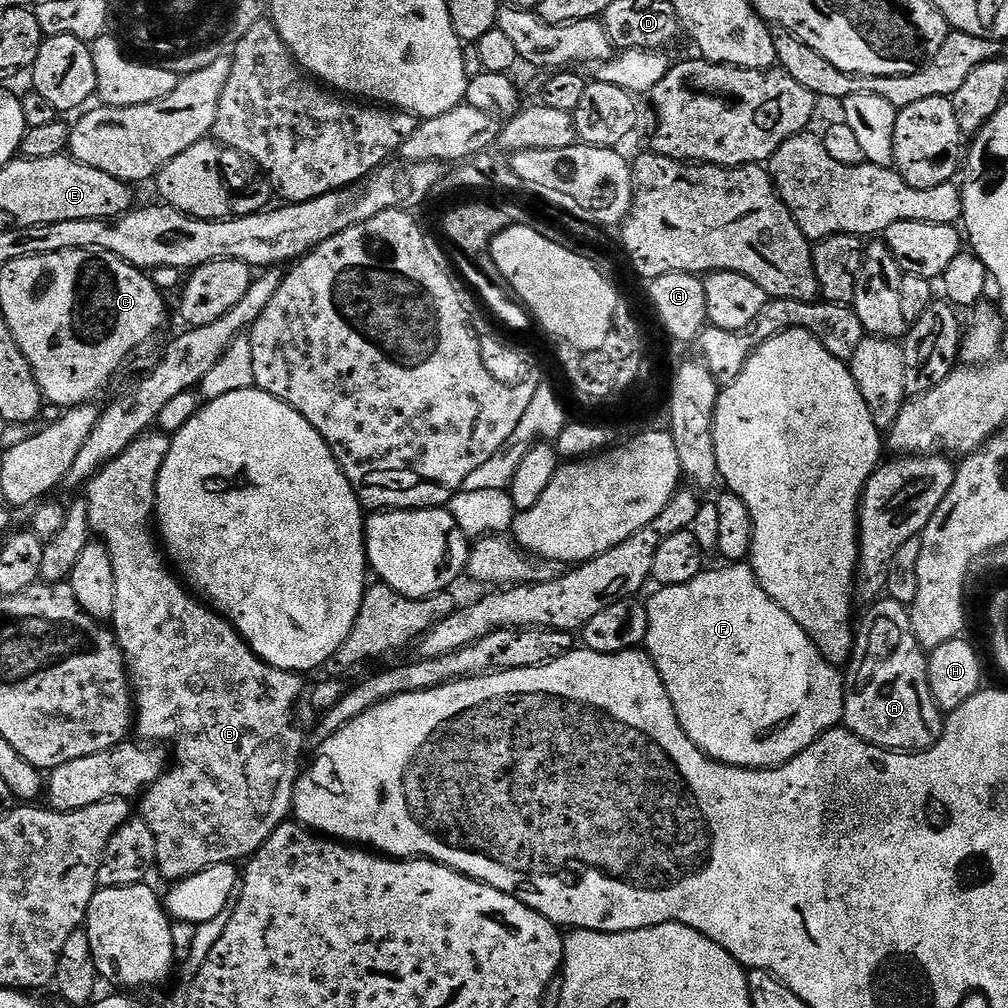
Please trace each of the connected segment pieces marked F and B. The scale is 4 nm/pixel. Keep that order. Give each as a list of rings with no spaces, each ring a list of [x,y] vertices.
[[[732,562],[724,567],[728,568],[716,568],[713,572],[701,570],[694,579],[685,584],[669,588],[657,587],[655,589],[657,592],[646,600],[648,633],[644,644],[666,686],[666,694],[670,694],[670,702],[674,702],[678,722],[706,756],[723,764],[733,764],[736,768],[776,768],[780,764],[790,762],[798,754],[802,754],[802,750],[806,750],[806,746],[814,743],[824,732],[841,727],[844,719],[845,677],[840,676],[841,669],[837,665],[831,664],[821,654],[818,646],[806,634],[806,630],[802,630],[802,626],[798,626],[798,622],[794,622],[794,618],[790,618],[790,614],[786,614],[786,610],[778,606],[778,602],[774,602],[770,594],[766,594],[766,590],[762,590],[751,563]]]
[[[159,430],[145,432],[133,444],[126,446],[126,450],[122,450],[122,454],[118,454],[118,458],[110,461],[88,481],[86,499],[90,510],[90,526],[93,533],[98,537],[99,543],[104,544],[106,550],[110,550],[110,560],[114,562],[114,614],[110,624],[115,631],[117,643],[124,653],[124,662],[128,665],[130,684],[134,689],[135,731],[137,733],[140,731],[144,735],[141,737],[145,741],[164,742],[160,740],[169,740],[176,747],[174,763],[165,771],[164,775],[159,776],[150,785],[142,796],[142,801],[144,800],[142,819],[148,823],[150,830],[154,830],[154,842],[158,846],[156,868],[158,872],[161,872],[168,879],[168,882],[175,882],[185,880],[188,876],[193,876],[202,870],[213,868],[219,864],[236,864],[237,862],[247,861],[266,842],[266,838],[270,838],[270,834],[274,834],[276,827],[289,819],[292,812],[292,799],[296,793],[296,784],[300,781],[302,769],[306,764],[306,759],[304,760],[306,732],[303,732],[296,725],[296,703],[299,702],[300,695],[304,692],[305,677],[299,672],[278,670],[253,654],[252,649],[248,647],[248,643],[242,639],[238,634],[238,630],[229,620],[224,619],[219,612],[213,610],[207,603],[197,599],[181,583],[177,573],[170,567],[169,561],[166,559],[165,553],[154,535],[152,523],[156,511],[156,483],[158,482],[158,474],[166,462],[166,454],[170,454],[171,445],[171,435]]]

